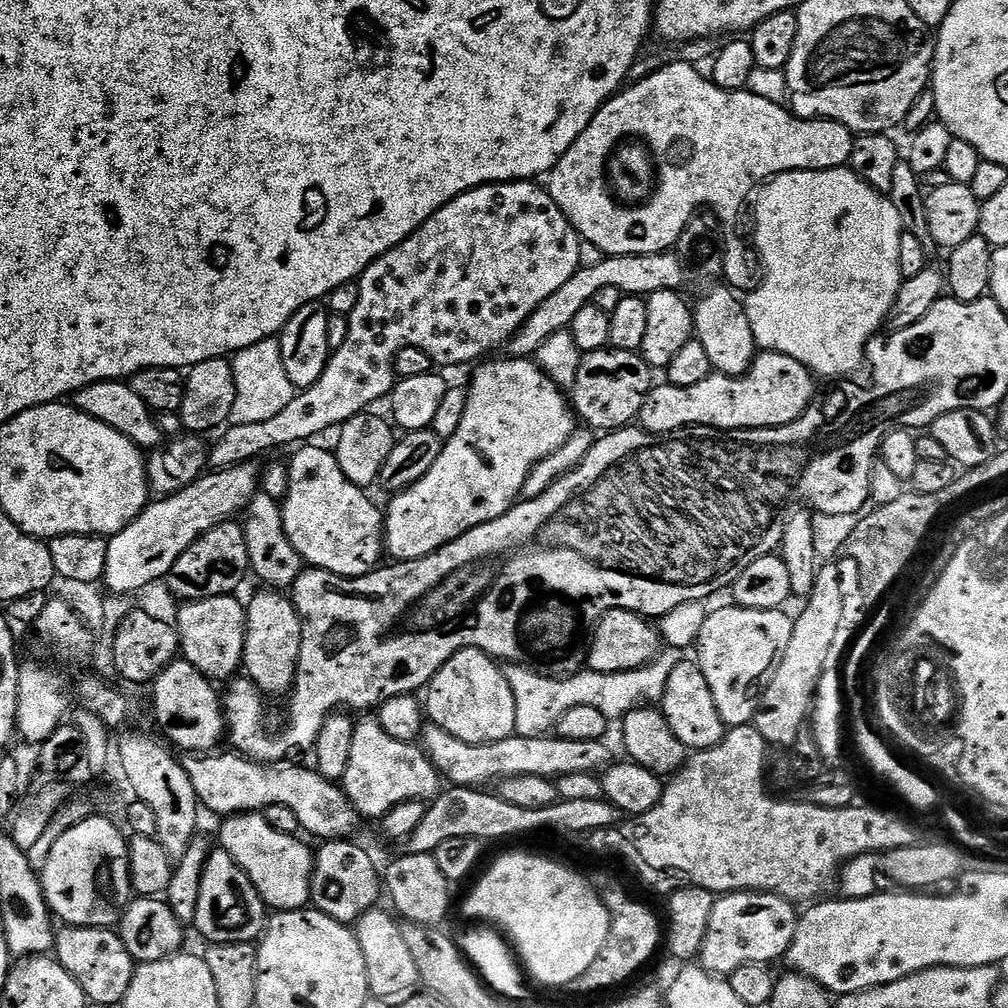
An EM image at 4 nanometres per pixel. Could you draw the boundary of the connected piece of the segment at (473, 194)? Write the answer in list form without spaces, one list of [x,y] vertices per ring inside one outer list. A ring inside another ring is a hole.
[[[513,180],[507,184],[484,184],[480,188],[471,188],[469,192],[464,192],[460,196],[455,196],[454,199],[448,203],[446,206],[442,206],[439,208],[439,210],[436,211],[436,213],[433,214],[425,224],[422,225],[414,233],[412,236],[408,236],[405,238],[401,244],[398,246],[394,246],[388,253],[385,254],[385,256],[378,257],[374,263],[371,264],[366,271],[364,271],[364,275],[359,277],[358,283],[360,285],[360,289],[358,290],[358,306],[354,306],[354,310],[351,312],[348,318],[348,333],[346,334],[346,342],[338,349],[335,349],[329,355],[328,358],[328,365],[326,366],[326,370],[322,374],[322,378],[318,378],[318,382],[314,382],[314,386],[310,386],[309,388],[305,388],[303,390],[297,391],[296,395],[292,397],[292,401],[290,402],[290,406],[285,406],[284,409],[281,410],[281,412],[275,416],[274,418],[269,418],[266,422],[246,422],[245,424],[232,424],[231,426],[225,427],[223,431],[219,433],[220,441],[217,442],[216,445],[211,445],[210,451],[208,453],[208,461],[207,463],[211,465],[213,469],[219,470],[221,468],[231,468],[234,464],[243,464],[245,462],[251,461],[253,458],[252,456],[264,456],[267,454],[267,452],[272,452],[275,450],[275,448],[288,448],[291,449],[293,446],[299,445],[301,442],[312,442],[315,440],[312,440],[315,438],[315,436],[320,436],[323,434],[323,432],[328,432],[331,430],[339,429],[340,425],[345,424],[346,421],[348,421],[350,418],[354,418],[356,415],[358,415],[359,412],[366,412],[369,411],[373,406],[372,404],[376,404],[379,402],[380,399],[387,397],[389,393],[392,391],[392,387],[395,386],[397,382],[397,374],[394,370],[394,358],[398,354],[398,350],[402,350],[406,346],[420,346],[420,349],[425,352],[426,354],[430,354],[430,358],[432,359],[433,365],[440,366],[440,364],[468,364],[471,362],[471,360],[479,361],[481,358],[487,357],[489,354],[487,352],[492,352],[495,350],[495,348],[500,347],[500,349],[507,345],[508,341],[511,340],[512,335],[515,334],[515,332],[520,329],[520,327],[524,324],[526,318],[530,316],[538,308],[538,306],[542,306],[542,302],[546,302],[546,298],[550,298],[550,294],[554,294],[554,290],[560,289],[561,286],[565,282],[570,282],[570,278],[573,274],[576,273],[577,270],[581,268],[580,266],[580,245],[582,243],[579,234],[576,232],[576,229],[572,227],[572,224],[570,221],[564,217],[562,214],[562,210],[558,205],[554,202],[554,198],[552,195],[548,192],[547,187],[541,186],[540,188],[538,185],[539,183],[533,182],[532,180]]]

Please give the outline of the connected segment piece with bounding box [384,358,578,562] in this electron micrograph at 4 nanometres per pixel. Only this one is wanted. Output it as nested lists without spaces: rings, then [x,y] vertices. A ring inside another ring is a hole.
[[[503,358],[504,360],[489,359],[489,364],[481,363],[476,373],[472,376],[472,384],[467,385],[468,397],[466,398],[466,414],[462,414],[462,426],[458,426],[458,430],[454,430],[454,434],[443,441],[438,458],[434,462],[434,466],[430,466],[430,470],[426,470],[426,474],[418,482],[414,482],[410,487],[403,488],[400,492],[395,493],[391,497],[388,508],[384,512],[384,547],[387,555],[393,561],[417,560],[423,556],[428,556],[432,552],[436,552],[442,546],[446,546],[450,542],[454,542],[462,534],[466,534],[470,530],[474,530],[478,526],[482,526],[486,522],[494,522],[494,518],[502,518],[502,514],[506,514],[511,510],[512,505],[521,499],[524,483],[528,480],[529,474],[533,468],[547,456],[552,456],[561,446],[568,441],[572,433],[578,427],[577,417],[574,415],[574,409],[570,403],[569,397],[558,387],[554,381],[549,378],[544,371],[537,366],[535,359],[532,358]]]

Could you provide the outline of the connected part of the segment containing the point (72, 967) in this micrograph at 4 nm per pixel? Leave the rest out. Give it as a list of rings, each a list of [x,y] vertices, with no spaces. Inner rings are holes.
[[[64,926],[57,931],[55,959],[82,986],[84,995],[93,1005],[119,1005],[130,986],[134,961],[122,942],[119,931],[112,928],[74,928]]]

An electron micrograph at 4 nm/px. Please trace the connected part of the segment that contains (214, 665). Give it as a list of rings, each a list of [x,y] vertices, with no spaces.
[[[211,596],[201,600],[189,600],[181,603],[180,613],[174,616],[174,623],[180,635],[180,651],[203,676],[213,682],[227,682],[241,671],[246,646],[245,605],[240,604],[241,597]]]

